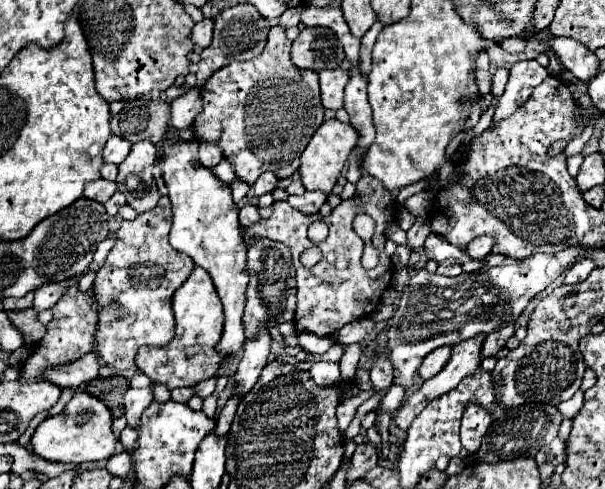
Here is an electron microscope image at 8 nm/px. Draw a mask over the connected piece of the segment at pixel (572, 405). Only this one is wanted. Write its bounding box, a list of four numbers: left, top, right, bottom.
[558,391,584,419]

